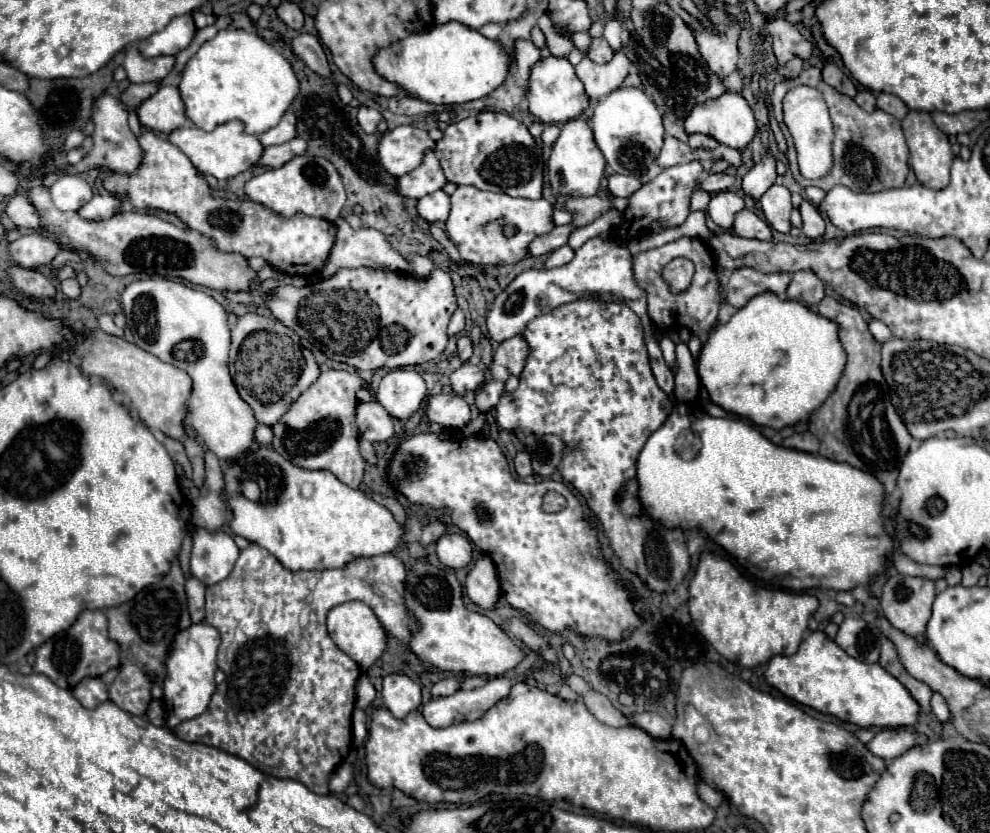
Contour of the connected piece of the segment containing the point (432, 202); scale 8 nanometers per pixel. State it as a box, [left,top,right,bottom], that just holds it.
[416,191,450,223]

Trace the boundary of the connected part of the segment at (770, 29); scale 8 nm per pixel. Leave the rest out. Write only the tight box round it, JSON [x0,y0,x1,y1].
[766,17,812,63]

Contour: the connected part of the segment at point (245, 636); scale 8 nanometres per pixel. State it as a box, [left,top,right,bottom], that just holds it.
[172,543,416,795]

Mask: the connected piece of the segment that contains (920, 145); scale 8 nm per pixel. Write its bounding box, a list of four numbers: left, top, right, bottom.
[902,111,954,189]

